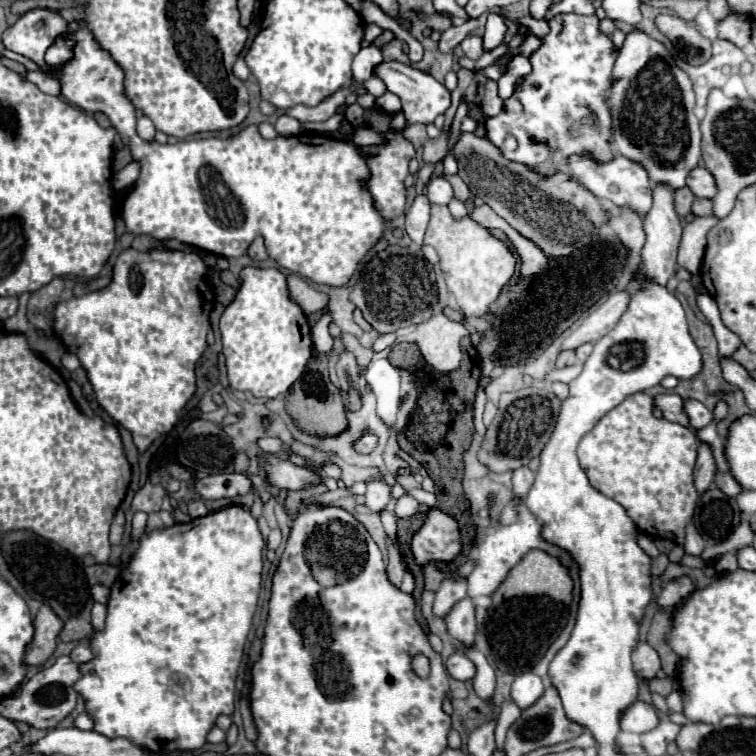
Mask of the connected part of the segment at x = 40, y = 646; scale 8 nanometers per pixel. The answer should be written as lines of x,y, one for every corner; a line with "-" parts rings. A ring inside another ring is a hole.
40,606
34,618
34,638
28,644
26,656
24,656
26,666
44,664
54,654
56,640
58,640
62,626
64,622
60,622
60,618
56,618
56,614
48,610
48,606

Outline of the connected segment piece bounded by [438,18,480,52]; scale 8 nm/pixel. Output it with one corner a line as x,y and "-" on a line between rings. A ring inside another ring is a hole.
470,18
470,20
466,20
466,22
460,24
460,26
450,26
450,28
442,34
442,38
440,38
440,42
438,42
438,44
440,44
440,50
442,50
442,52
448,52
448,50
456,48
466,36
470,36
472,32
476,32
478,26
480,26
478,18

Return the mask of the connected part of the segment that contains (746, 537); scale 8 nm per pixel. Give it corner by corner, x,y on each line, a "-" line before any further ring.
742,520
742,522
734,528
734,532
730,534
728,540
723,540
722,542
719,542
719,544
717,543
714,546
705,549
700,555
700,558
709,559
710,556
721,557
726,554
726,552
736,552
738,548
750,546
750,544
752,544
752,538
754,538
754,530
752,530
750,522

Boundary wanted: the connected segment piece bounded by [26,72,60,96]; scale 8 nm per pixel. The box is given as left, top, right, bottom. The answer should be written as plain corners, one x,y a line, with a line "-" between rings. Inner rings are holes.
28,72
26,78
30,82
34,82
42,92
52,94
52,96
60,96
60,82
52,80
52,78
46,78
42,72

